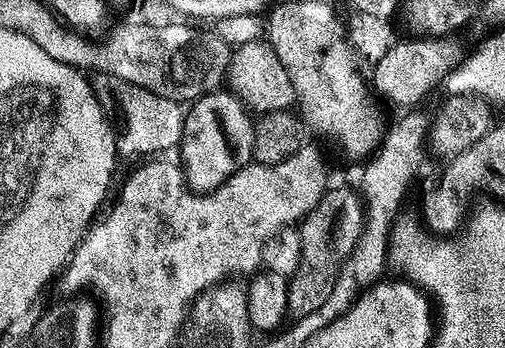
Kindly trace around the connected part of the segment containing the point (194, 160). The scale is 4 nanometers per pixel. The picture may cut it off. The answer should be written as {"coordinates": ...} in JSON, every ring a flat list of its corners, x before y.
{"coordinates":[[234,93,207,94,190,103,183,115,183,139,177,147,187,185,196,192,216,190,229,176,252,161,255,122]]}

